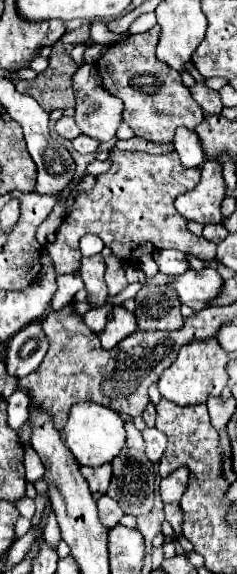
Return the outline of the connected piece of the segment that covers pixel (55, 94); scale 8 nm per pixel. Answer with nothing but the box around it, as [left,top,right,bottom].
[18,54,76,112]

